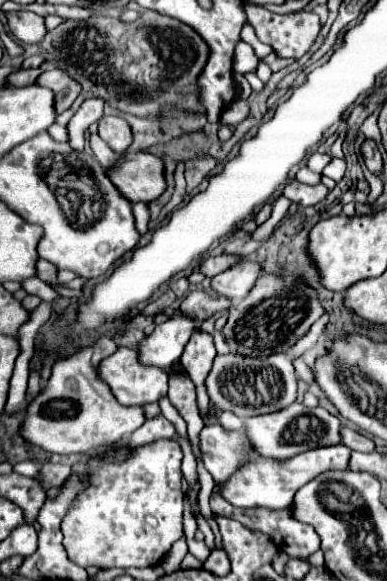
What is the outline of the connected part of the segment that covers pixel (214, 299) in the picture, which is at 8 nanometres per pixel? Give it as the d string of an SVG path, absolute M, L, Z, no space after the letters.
M190 292L182 304L180 304L180 312L184 316L190 316L194 322L202 324L204 320L208 320L214 312L226 310L228 306L232 306L230 300L218 296L218 294L204 294L204 292Z

